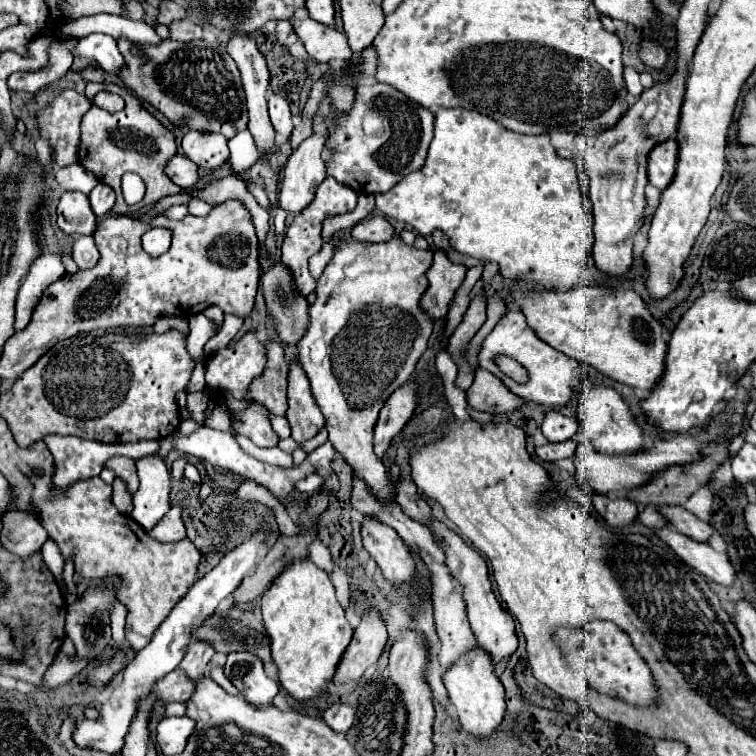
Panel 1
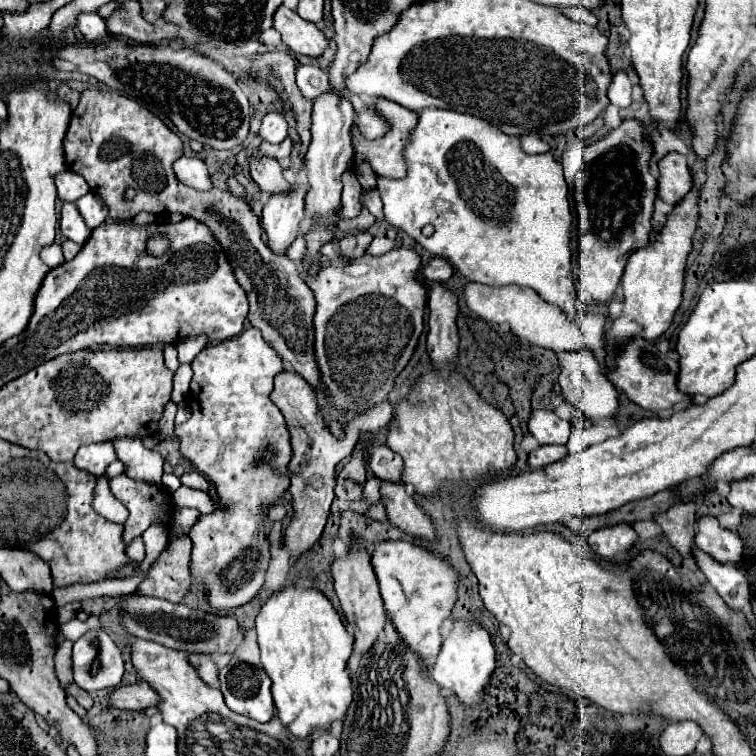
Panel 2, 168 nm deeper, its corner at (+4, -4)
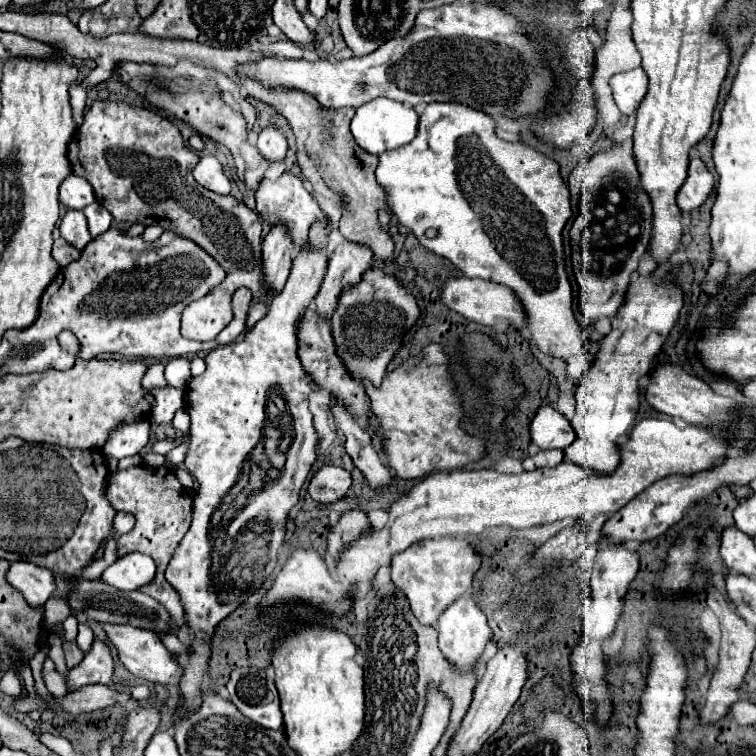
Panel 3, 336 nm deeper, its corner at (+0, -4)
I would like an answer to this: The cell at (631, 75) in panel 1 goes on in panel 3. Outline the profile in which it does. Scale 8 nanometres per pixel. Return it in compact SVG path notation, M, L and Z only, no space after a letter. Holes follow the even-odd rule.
M634 68L628 72L618 72L610 78L610 86L614 92L614 102L622 114L634 114L640 100L648 90L648 78L642 68Z

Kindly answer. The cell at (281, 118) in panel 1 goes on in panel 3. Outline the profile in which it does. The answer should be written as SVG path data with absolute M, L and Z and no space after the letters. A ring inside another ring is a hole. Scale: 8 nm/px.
M268 126L260 132L256 148L262 154L262 158L266 158L268 162L282 162L286 148L288 148L286 136L280 130L276 130L274 126Z

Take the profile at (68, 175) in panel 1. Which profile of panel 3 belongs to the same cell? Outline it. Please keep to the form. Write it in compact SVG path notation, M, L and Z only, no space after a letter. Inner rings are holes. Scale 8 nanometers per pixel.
M70 174L60 184L60 202L70 210L82 210L88 204L92 204L94 200L96 198L94 198L92 186L84 178L80 178L76 174Z

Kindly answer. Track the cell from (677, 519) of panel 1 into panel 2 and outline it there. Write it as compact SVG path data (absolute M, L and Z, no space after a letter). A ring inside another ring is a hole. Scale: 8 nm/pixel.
M714 516L698 518L694 544L718 562L738 562L742 556L740 536L722 528Z

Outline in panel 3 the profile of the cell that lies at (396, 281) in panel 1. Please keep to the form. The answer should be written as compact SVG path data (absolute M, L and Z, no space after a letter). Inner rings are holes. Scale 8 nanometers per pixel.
M370 268L364 272L362 282L358 286L348 288L340 296L340 304L336 316L332 316L332 336L336 340L340 358L348 364L348 370L358 380L372 380L372 384L380 386L380 380L386 374L388 362L394 352L400 348L406 330L410 330L420 316L420 308L410 290L400 288L394 276L384 272L382 268Z

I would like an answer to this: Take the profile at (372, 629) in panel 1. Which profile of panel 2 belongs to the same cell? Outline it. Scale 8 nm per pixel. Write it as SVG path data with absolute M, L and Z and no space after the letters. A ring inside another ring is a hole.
M356 544L354 552L350 552L344 560L334 560L332 576L334 576L334 588L340 598L346 622L352 626L354 636L356 636L354 654L366 654L376 644L376 640L386 624L386 612L384 612L378 582L376 582L372 564L370 564L370 554L364 552L360 548L360 544Z

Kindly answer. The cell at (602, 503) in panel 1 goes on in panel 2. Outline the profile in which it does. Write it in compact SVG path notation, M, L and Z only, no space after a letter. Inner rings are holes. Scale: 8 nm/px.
M620 522L594 530L588 538L588 544L592 552L596 552L602 560L618 562L618 554L624 554L636 540L638 534L634 532L634 528L628 522Z

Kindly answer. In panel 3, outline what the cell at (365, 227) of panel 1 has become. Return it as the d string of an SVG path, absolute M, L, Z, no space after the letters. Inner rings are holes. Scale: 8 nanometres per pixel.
M342 242L328 258L328 268L326 276L322 280L320 292L314 298L316 312L324 318L330 320L332 314L336 312L338 296L360 282L362 274L372 266L372 254L368 248L352 242Z

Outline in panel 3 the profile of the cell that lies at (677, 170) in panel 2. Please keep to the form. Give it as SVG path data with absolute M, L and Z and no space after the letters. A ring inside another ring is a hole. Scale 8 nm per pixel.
M692 158L688 168L688 178L678 192L678 206L684 212L692 212L694 208L706 202L712 190L714 190L714 176L708 172L702 160Z

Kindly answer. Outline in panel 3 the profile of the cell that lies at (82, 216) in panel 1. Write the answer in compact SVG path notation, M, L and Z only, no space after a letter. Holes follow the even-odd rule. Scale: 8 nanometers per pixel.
M68 210L64 214L64 218L60 220L60 236L74 248L78 248L80 252L86 248L86 244L92 240L92 236L88 236L88 228L86 228L86 216L82 212L76 210Z

